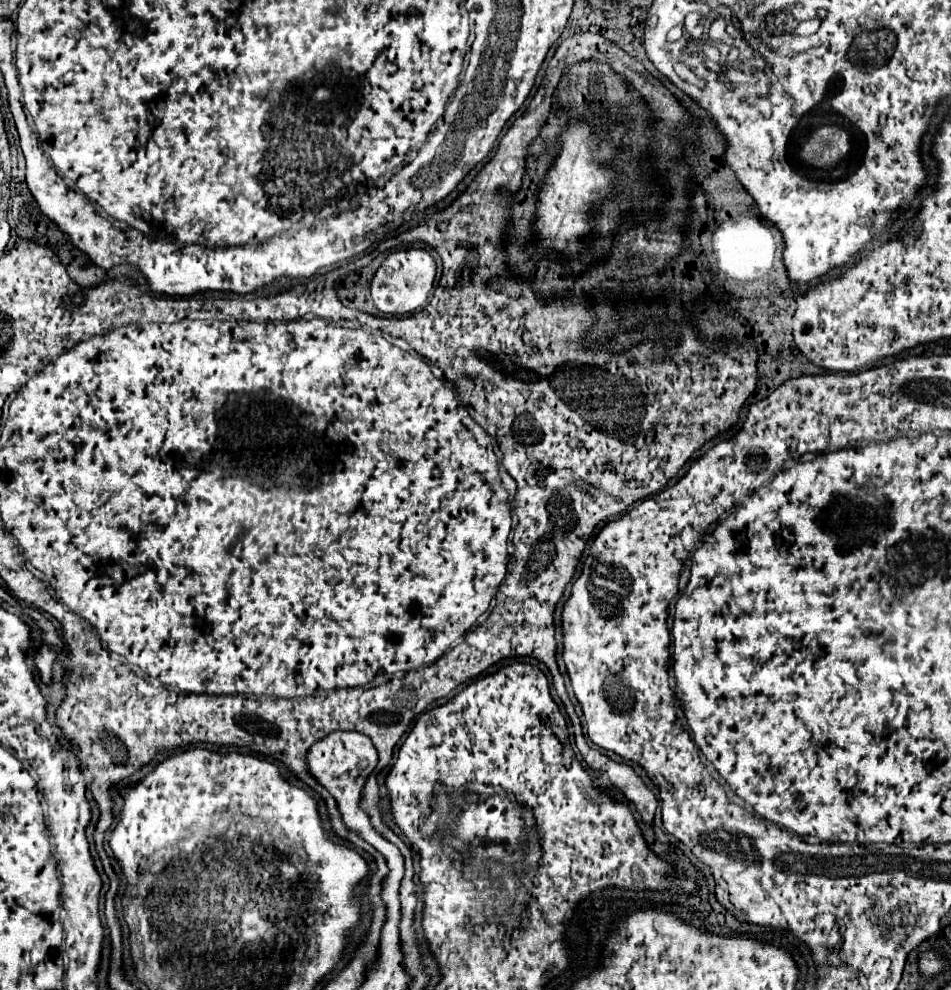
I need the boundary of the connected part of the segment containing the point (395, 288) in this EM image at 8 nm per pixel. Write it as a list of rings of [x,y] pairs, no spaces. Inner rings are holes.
[[[402,249],[390,253],[372,279],[372,299],[384,315],[408,315],[426,305],[436,277],[436,261],[424,249]]]

